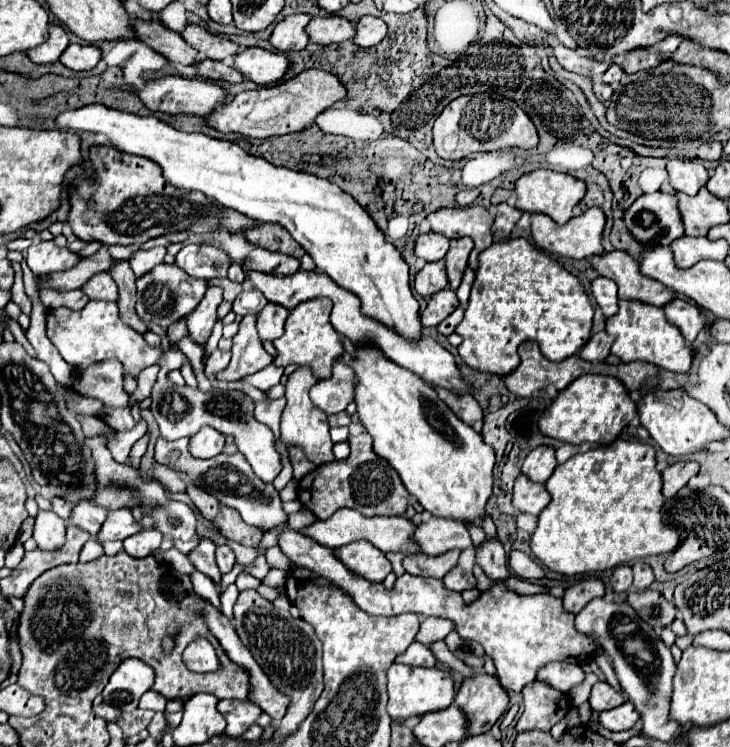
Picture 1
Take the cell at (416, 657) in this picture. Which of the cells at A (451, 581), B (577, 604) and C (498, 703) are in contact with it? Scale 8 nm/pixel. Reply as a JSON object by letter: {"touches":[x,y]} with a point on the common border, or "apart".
{"A":"apart","B":"apart","C":"apart"}

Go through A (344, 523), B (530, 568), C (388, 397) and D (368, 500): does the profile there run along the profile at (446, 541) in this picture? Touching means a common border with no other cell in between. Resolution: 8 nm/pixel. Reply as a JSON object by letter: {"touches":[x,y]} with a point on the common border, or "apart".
{"A":{"touches":[413,540]},"B":"apart","C":{"touches":[449,518]},"D":"apart"}

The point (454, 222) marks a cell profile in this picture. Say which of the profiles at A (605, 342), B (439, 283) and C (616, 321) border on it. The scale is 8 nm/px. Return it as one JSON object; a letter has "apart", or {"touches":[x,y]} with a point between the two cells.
{"A":"apart","B":"apart","C":"apart"}

